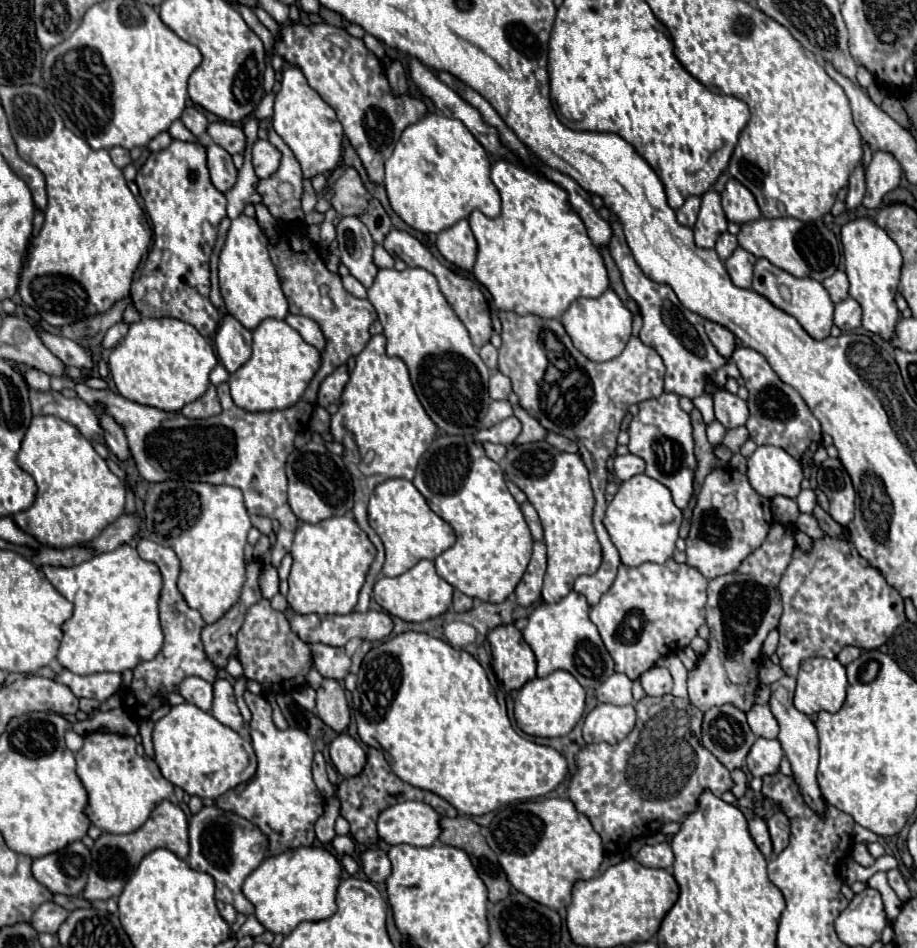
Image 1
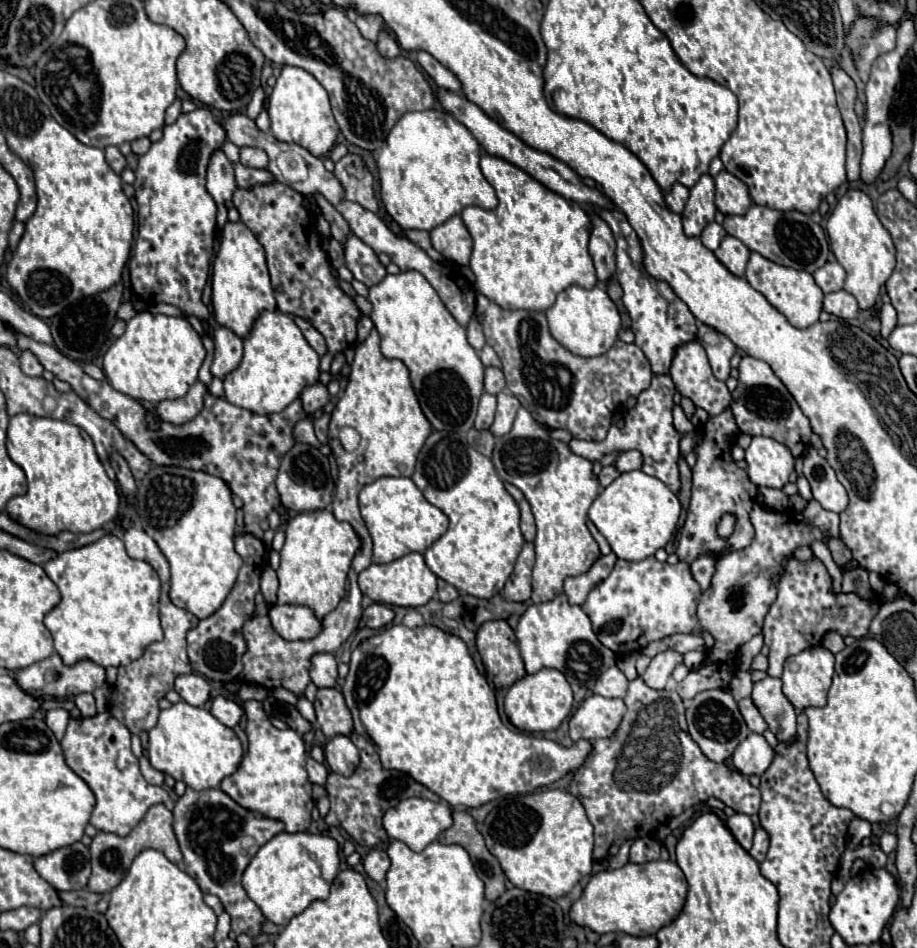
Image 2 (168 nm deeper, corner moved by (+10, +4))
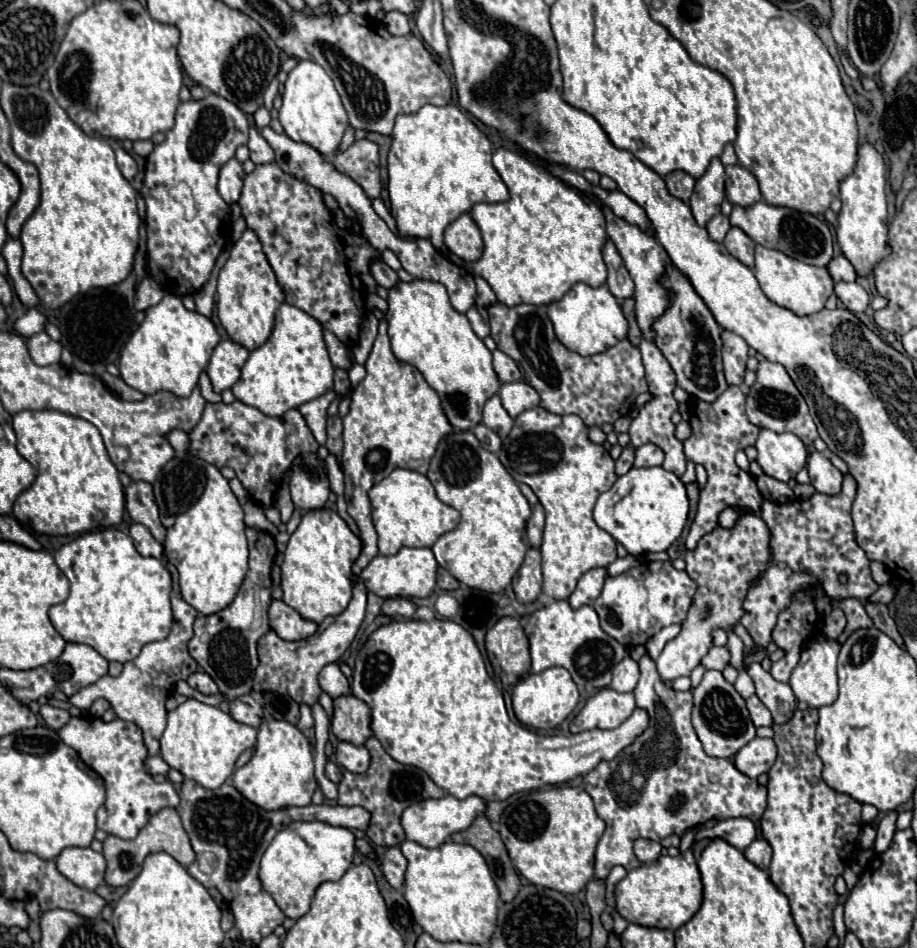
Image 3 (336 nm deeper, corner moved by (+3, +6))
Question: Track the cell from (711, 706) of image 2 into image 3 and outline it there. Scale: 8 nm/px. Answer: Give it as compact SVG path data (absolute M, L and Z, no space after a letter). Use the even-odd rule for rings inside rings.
M708 670L698 688L694 690L692 726L700 742L704 744L706 754L716 758L732 758L742 746L746 746L756 736L756 728L748 716L744 698L718 670Z

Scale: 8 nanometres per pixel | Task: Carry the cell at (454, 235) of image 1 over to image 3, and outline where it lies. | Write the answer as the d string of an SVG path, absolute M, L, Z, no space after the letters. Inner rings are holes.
M468 212L458 216L444 230L444 244L448 246L450 252L454 252L464 262L476 262L484 250L480 230Z

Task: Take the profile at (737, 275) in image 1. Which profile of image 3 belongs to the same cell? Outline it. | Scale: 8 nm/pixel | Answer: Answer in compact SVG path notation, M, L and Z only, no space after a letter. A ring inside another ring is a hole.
M730 228L728 236L724 238L724 246L726 250L740 260L742 264L746 264L748 268L754 268L754 240L748 238L740 228Z

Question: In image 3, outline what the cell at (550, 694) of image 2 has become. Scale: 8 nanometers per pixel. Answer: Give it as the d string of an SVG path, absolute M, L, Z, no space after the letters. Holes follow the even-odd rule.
M548 668L540 674L530 674L528 678L520 680L512 690L512 706L514 706L516 718L524 726L530 726L536 730L556 728L558 724L562 724L576 708L578 698L580 698L578 686L574 684L566 668Z

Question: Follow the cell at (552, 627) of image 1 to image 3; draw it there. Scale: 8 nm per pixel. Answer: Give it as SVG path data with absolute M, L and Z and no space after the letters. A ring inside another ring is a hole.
M558 600L536 610L524 627L524 632L530 642L532 672L538 674L546 668L562 666L570 672L578 688L584 688L586 684L592 684L598 690L606 688L612 678L612 668L628 656L628 650L600 628L598 614L592 606L572 610L568 600Z

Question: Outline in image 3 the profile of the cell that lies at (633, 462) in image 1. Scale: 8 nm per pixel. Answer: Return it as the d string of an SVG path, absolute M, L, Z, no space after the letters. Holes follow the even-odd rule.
M644 444L640 448L634 450L636 458L634 458L634 466L636 468L644 468L644 466L660 466L664 460L664 452L654 446L654 444Z

